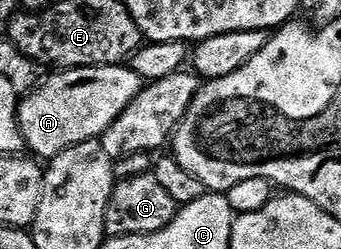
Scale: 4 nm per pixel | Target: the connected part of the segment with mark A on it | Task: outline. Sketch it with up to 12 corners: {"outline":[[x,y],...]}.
{"outline":[[126,64],[55,71],[19,102],[39,159],[102,138],[145,84]]}

